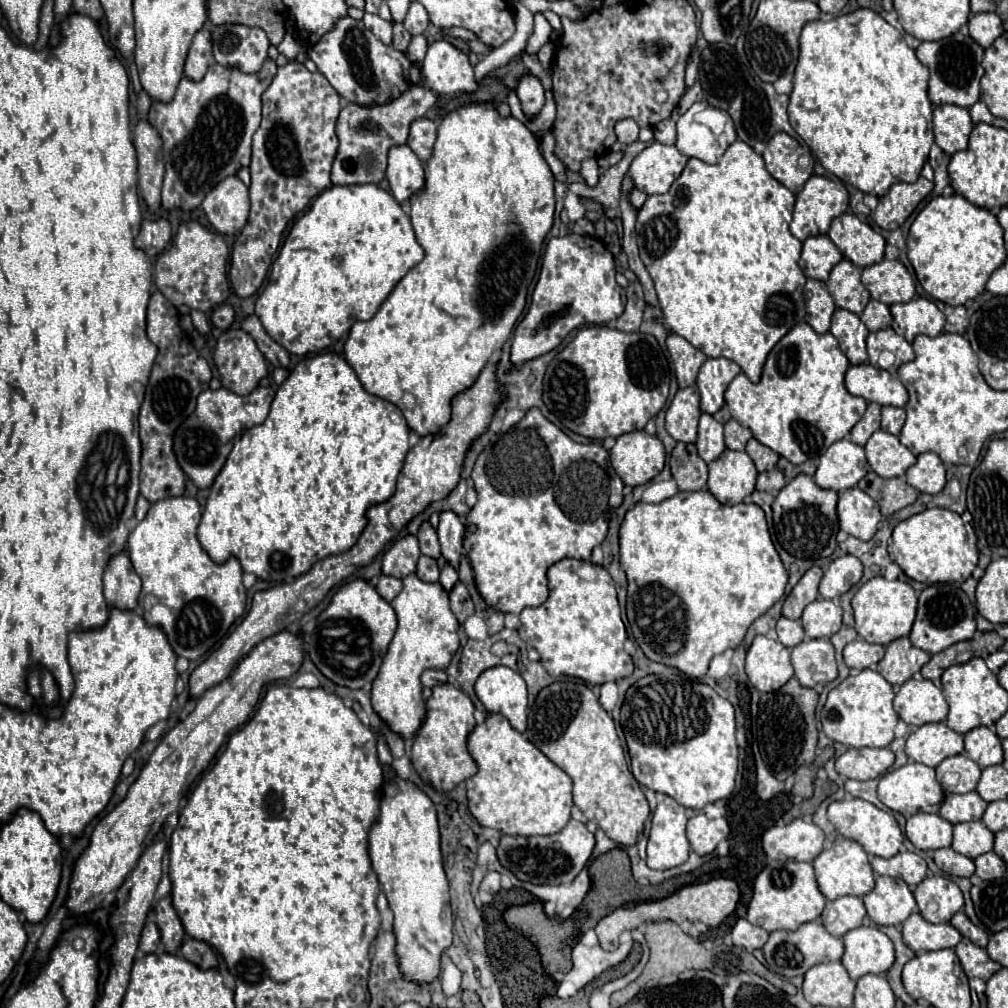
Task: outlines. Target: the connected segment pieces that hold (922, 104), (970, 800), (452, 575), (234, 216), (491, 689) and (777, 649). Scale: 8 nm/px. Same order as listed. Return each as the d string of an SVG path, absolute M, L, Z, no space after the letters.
M857 9L851 15L845 17L837 17L831 21L811 21L803 27L801 31L801 53L799 53L799 61L795 67L795 77L793 77L793 91L789 95L789 121L791 127L797 131L797 135L811 147L813 155L821 161L821 165L837 175L843 183L849 183L853 187L857 187L863 193L871 193L875 197L883 197L889 187L893 183L905 181L905 183L913 183L917 181L923 163L927 161L929 149L933 145L933 123L931 123L931 101L927 97L927 83L929 83L929 71L927 67L923 67L919 63L919 59L915 57L915 51L905 43L905 37L899 29L895 29L893 25L889 25L879 13L871 11L871 9Z
M977 791L965 793L965 795L945 795L943 805L939 809L941 817L947 819L949 823L963 823L963 821L975 821L981 819L981 815L985 813L987 803L979 797Z
M445 563L445 567L441 569L441 579L439 579L439 581L441 581L441 585L443 585L447 591L451 591L453 585L459 581L455 567L451 567L449 563Z
M231 175L217 183L201 203L209 223L225 235L233 235L243 229L249 215L249 189L237 177Z
M503 665L483 671L475 683L475 695L489 713L505 715L519 733L527 729L527 687L517 671Z
M757 635L747 649L745 671L749 681L759 691L777 691L793 677L793 665L789 661L791 651L765 635Z

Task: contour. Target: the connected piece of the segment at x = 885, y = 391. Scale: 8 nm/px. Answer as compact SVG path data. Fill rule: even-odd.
M869 363L851 365L845 373L845 387L851 395L863 397L867 403L893 407L905 407L907 403L907 389L899 377Z

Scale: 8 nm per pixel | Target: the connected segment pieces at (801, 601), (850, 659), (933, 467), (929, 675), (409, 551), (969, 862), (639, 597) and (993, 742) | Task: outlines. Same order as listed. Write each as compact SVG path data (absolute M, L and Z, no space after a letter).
M813 565L793 587L793 591L787 595L783 603L783 617L787 619L801 619L803 609L819 597L819 581L823 577L823 571Z
M855 639L843 649L843 659L847 667L861 671L861 669L875 667L881 661L883 653L885 653L883 645L873 645L863 639Z
M921 453L917 463L911 465L905 473L907 483L919 493L941 493L945 487L945 465L935 453Z
M937 653L937 655L931 655L931 661L921 669L921 675L933 683L939 685L939 679L941 679L941 673L943 673L943 653Z
M405 535L395 541L383 555L383 573L403 579L415 573L415 565L419 559L419 543L415 535Z
M951 847L937 849L933 853L933 859L935 859L935 865L951 877L971 877L975 873L973 859L969 859L961 853L955 853Z
M707 489L701 491L681 491L657 505L649 505L649 503L637 503L635 507L631 507L621 523L619 529L619 561L623 571L627 573L627 581L629 581L629 589L627 589L627 619L631 625L631 633L635 637L635 641L639 643L639 647L643 649L643 653L657 663L663 665L671 665L677 667L681 673L685 673L687 677L703 677L707 673L707 665L711 661L713 655L723 653L725 649L735 649L749 625L761 617L767 609L771 609L785 593L785 585L787 585L787 571L779 559L779 553L775 551L775 545L771 541L769 535L769 527L765 521L765 513L759 505L755 503L737 503L737 505L723 505L719 503Z
M975 727L965 733L965 749L963 755L973 759L981 769L989 765L1003 763L1001 739L989 727Z

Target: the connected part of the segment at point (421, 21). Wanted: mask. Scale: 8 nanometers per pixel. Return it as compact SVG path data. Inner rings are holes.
M411 3L409 13L407 13L403 25L405 25L405 29L407 29L411 35L423 33L423 31L427 29L427 25L429 25L429 15L427 15L425 7L423 7L421 3Z

